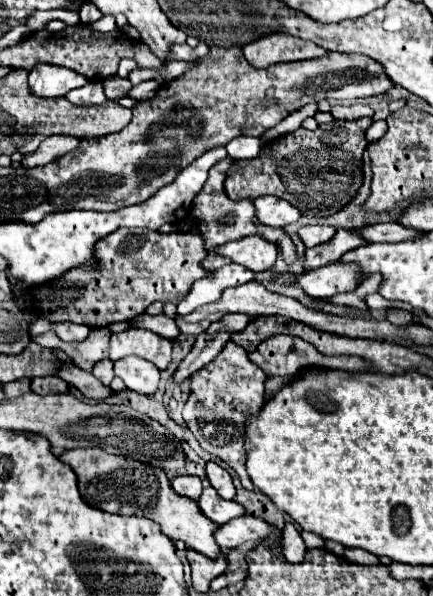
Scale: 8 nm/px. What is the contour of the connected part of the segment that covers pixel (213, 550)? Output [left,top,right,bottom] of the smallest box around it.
[60,448,220,558]

